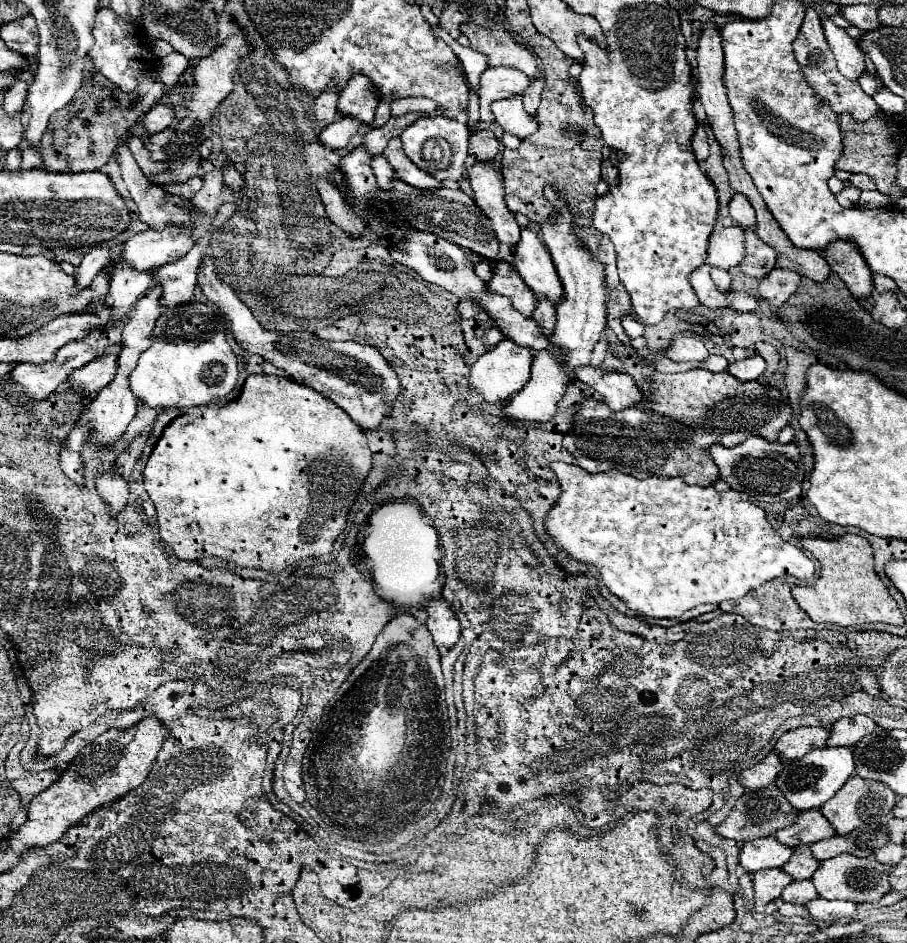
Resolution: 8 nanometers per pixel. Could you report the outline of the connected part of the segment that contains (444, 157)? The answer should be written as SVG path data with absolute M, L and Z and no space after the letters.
M423 117L419 121L415 121L413 125L409 125L403 133L401 133L401 141L403 141L403 149L405 155L423 171L427 173L435 173L441 169L447 169L447 181L455 179L459 181L459 167L457 165L465 165L467 159L467 141L471 137L471 131L467 129L465 123L459 123L455 119L449 117Z

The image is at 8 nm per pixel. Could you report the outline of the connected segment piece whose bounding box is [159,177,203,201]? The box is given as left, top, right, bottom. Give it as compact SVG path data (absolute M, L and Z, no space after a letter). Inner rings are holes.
M193 177L193 179L187 181L187 183L163 183L163 185L159 185L159 187L161 187L165 193L169 193L169 195L179 195L179 197L191 201L193 195L201 189L201 185L203 185L201 177Z

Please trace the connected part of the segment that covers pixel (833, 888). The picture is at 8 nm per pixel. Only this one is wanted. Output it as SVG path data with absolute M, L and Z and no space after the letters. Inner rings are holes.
M849 853L837 855L833 859L827 859L819 865L819 869L813 873L813 883L815 889L821 897L825 899L843 899L843 901L855 901L855 903L873 903L879 901L885 893L891 891L889 885L889 875L887 875L887 865L879 863L873 857L861 859Z

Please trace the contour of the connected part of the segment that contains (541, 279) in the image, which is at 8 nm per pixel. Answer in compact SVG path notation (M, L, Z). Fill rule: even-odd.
M529 227L521 229L521 237L513 249L513 265L535 295L545 295L553 303L559 301L561 281L537 231Z

